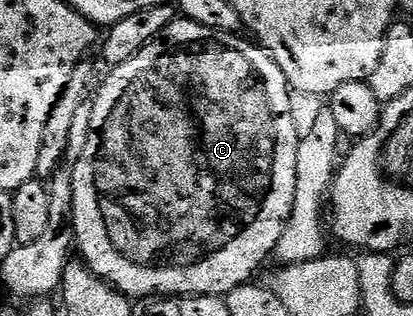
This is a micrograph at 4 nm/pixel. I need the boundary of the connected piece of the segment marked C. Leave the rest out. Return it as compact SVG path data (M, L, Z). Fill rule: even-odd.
M175 18L174 21L159 34L155 40L148 42L144 50L137 52L128 62L113 65L109 69L110 77L98 88L98 97L92 100L92 122L90 123L90 133L88 134L88 146L84 146L84 154L80 154L80 162L72 165L74 177L72 178L72 202L74 203L74 238L77 251L87 268L91 268L100 279L111 284L117 292L123 292L124 295L131 298L149 298L152 296L161 296L163 298L173 298L176 296L221 296L236 290L241 284L251 283L258 272L258 267L266 259L275 255L275 248L285 232L286 224L289 222L290 215L293 212L293 200L296 198L297 182L297 148L299 138L292 122L292 106L289 102L291 87L286 82L286 75L280 70L278 63L270 57L269 52L257 43L249 44L246 40L241 40L241 35L233 32L221 32L212 30L208 26L200 26L196 22L185 18Z

